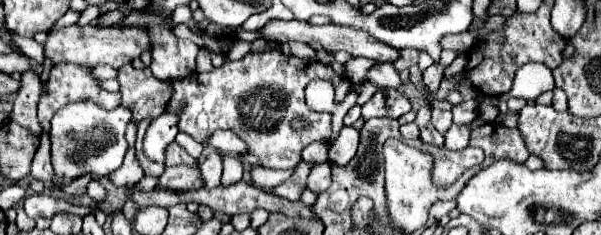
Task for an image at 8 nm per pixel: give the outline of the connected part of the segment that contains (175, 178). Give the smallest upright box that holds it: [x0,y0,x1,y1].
[158,164,202,190]

